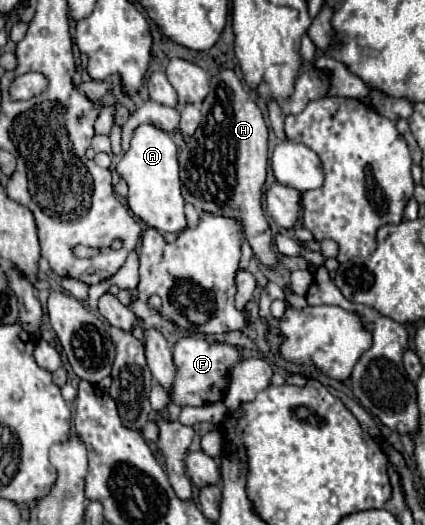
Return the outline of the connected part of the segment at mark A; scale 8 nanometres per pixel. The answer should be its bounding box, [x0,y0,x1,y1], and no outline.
[116,125,186,233]

